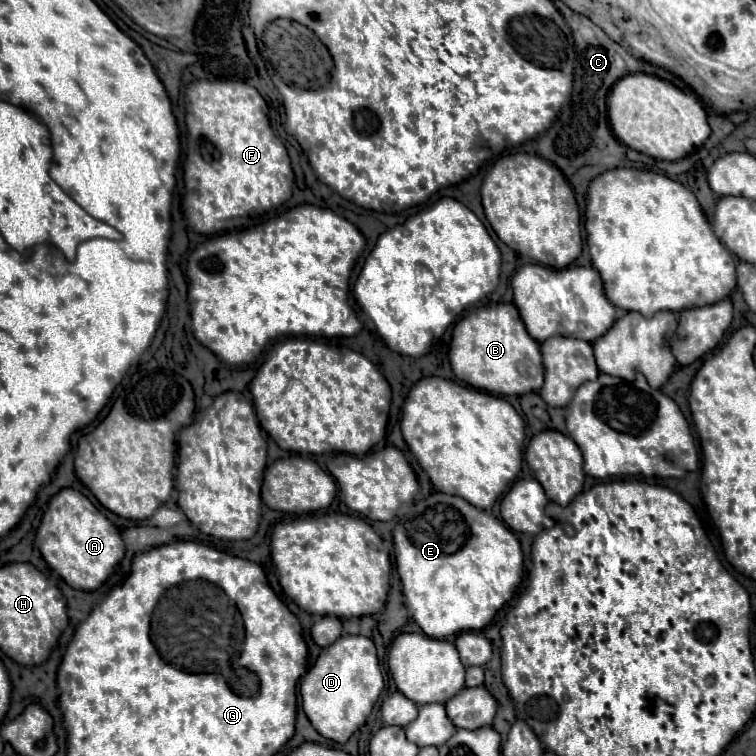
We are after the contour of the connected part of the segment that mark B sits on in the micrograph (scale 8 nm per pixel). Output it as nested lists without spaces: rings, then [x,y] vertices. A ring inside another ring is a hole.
[[[500,303],[496,307],[480,307],[472,309],[468,315],[464,315],[452,329],[452,341],[450,341],[450,365],[454,375],[482,391],[490,391],[496,395],[524,395],[532,391],[540,391],[542,387],[542,355],[538,351],[540,343],[532,339],[520,319],[520,313],[514,303]]]

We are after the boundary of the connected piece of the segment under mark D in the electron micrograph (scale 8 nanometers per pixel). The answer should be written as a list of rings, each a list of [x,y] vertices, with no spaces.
[[[342,635],[336,643],[326,647],[300,683],[306,717],[320,735],[338,743],[346,743],[350,735],[368,719],[368,713],[372,713],[382,689],[384,679],[376,647],[362,635]]]

